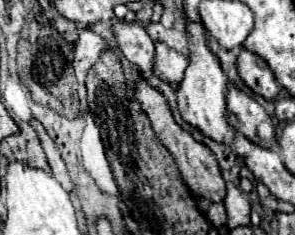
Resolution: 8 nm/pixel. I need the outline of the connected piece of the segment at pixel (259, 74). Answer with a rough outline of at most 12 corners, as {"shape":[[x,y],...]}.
{"shape":[[243,49],[237,69],[247,87],[273,101],[279,83],[267,61]]}

